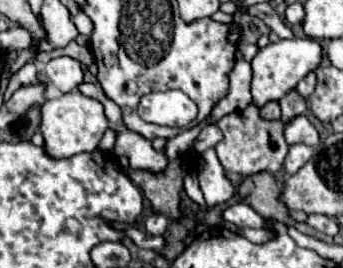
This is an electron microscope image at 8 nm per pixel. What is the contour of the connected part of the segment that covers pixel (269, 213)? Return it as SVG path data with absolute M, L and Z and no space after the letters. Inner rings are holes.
M261 172L255 174L251 178L245 178L245 182L237 188L237 200L251 206L259 216L263 216L265 220L279 220L287 226L295 226L299 232L307 234L307 236L315 236L321 240L327 240L327 236L323 236L321 232L309 228L305 222L299 224L291 218L289 208L279 200L279 188L275 178L269 172Z

